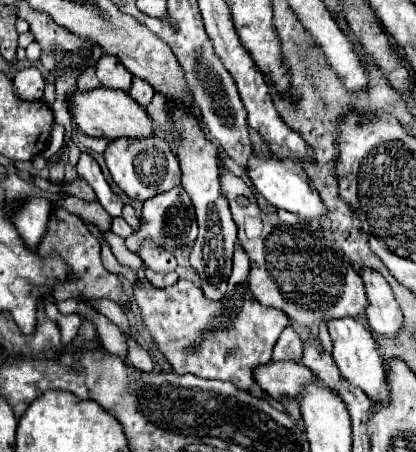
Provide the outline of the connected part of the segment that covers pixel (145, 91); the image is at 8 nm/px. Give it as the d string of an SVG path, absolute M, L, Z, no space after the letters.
M138 76L132 78L132 88L128 90L128 94L138 102L142 104L144 108L150 104L152 96L154 96L154 88L148 84L148 80L140 80Z

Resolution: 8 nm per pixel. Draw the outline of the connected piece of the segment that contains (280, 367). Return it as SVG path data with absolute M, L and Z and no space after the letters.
M262 364L254 372L258 386L272 398L282 400L282 398L300 398L302 386L314 382L314 374L304 366L304 364Z

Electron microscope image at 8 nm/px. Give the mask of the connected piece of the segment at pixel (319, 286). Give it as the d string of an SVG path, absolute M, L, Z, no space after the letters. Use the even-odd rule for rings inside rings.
M220 166L220 182L238 226L238 242L252 260L250 290L260 304L280 308L298 328L312 328L318 320L328 322L346 316L364 320L368 300L362 278L346 260L336 242L326 236L316 222L300 220L300 216L284 210L262 212L254 202L254 194L248 184L230 174L224 166ZM250 212L258 212L262 220L262 234L258 238L248 238L244 232L244 216Z

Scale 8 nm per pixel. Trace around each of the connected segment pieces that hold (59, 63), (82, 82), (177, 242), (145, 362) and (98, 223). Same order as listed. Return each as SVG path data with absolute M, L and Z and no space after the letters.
M20 4L20 18L26 20L30 24L30 30L36 38L36 42L42 48L40 54L40 62L44 64L46 70L56 74L56 102L52 104L54 110L54 122L62 124L66 128L66 134L70 136L72 130L72 116L68 114L68 96L76 90L76 80L80 76L80 72L86 66L94 66L100 56L102 56L102 48L98 44L92 44L88 40L80 40L78 36L72 36L72 32L68 32L66 28L60 28L46 12L34 12L34 8L30 4Z
M86 68L78 80L78 90L92 90L92 88L98 88L100 82L94 74L94 68Z
M176 186L168 192L162 192L160 196L148 198L144 202L142 226L140 226L140 230L132 232L126 238L126 246L128 246L128 250L136 252L144 238L152 238L152 240L156 240L158 246L162 246L166 250L178 250L186 244L192 244L196 240L196 234L198 234L198 224L196 224L196 214L194 214L192 200L190 200L188 192L182 186Z
M126 338L126 344L128 344L128 354L130 354L130 362L134 364L136 370L140 372L152 372L154 370L154 364L148 356L148 352L136 342L136 340L130 340Z
M62 194L62 200L60 202L52 202L54 206L60 206L60 208L66 208L68 212L80 216L82 220L88 220L90 224L94 224L102 236L110 230L110 224L112 224L112 216L108 216L108 212L104 212L104 208L100 206L98 200L80 200L80 198L74 198L74 196L66 196Z

